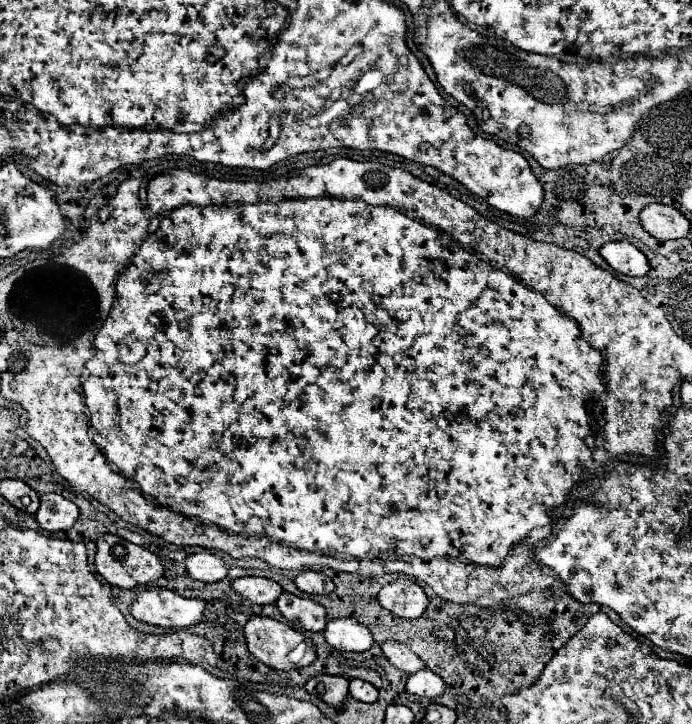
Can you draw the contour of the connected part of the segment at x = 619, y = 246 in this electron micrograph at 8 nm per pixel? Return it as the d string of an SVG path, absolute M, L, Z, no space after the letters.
M626 240L604 244L600 248L600 254L616 272L626 276L646 276L646 272L650 270L648 258Z

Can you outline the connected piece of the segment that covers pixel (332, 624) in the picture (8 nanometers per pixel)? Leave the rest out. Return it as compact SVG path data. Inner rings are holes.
M352 618L328 620L324 638L332 648L344 652L366 652L374 644L370 630Z

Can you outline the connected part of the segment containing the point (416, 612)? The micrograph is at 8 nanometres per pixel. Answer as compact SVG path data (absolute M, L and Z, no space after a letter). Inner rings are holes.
M400 578L380 588L376 596L378 604L400 618L420 618L428 608L428 598L420 584Z

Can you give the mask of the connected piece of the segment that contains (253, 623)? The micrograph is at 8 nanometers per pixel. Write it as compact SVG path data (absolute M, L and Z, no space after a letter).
M252 616L244 626L244 638L250 654L254 654L262 664L274 668L274 670L296 670L302 666L308 666L316 660L316 650L310 638L306 638L302 632L290 628L284 622L266 618L266 616Z

